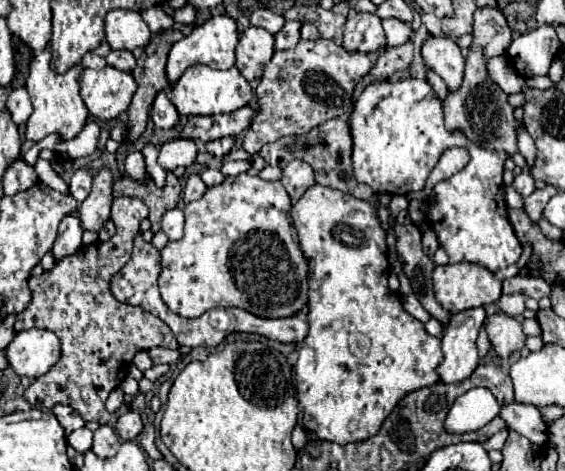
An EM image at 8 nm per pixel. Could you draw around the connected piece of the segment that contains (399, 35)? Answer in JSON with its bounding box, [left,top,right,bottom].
[383,18,413,46]

